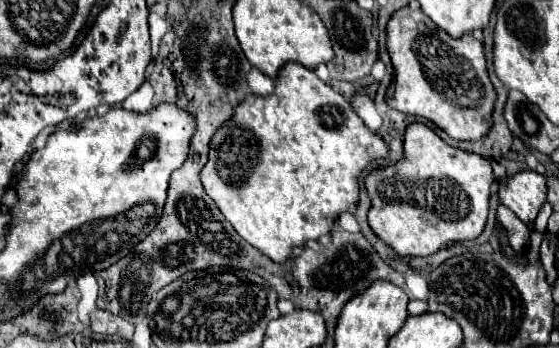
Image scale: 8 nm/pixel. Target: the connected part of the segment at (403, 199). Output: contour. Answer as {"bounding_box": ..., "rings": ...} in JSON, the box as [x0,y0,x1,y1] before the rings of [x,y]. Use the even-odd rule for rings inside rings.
{"bounding_box":[365,123,493,257],"rings":[[[411,123],[403,135],[403,159],[395,165],[373,167],[365,177],[365,189],[371,199],[369,227],[373,233],[387,243],[395,253],[409,257],[427,257],[453,241],[467,241],[481,235],[489,211],[489,195],[493,169],[489,159],[449,147],[437,133],[423,123]]]}

